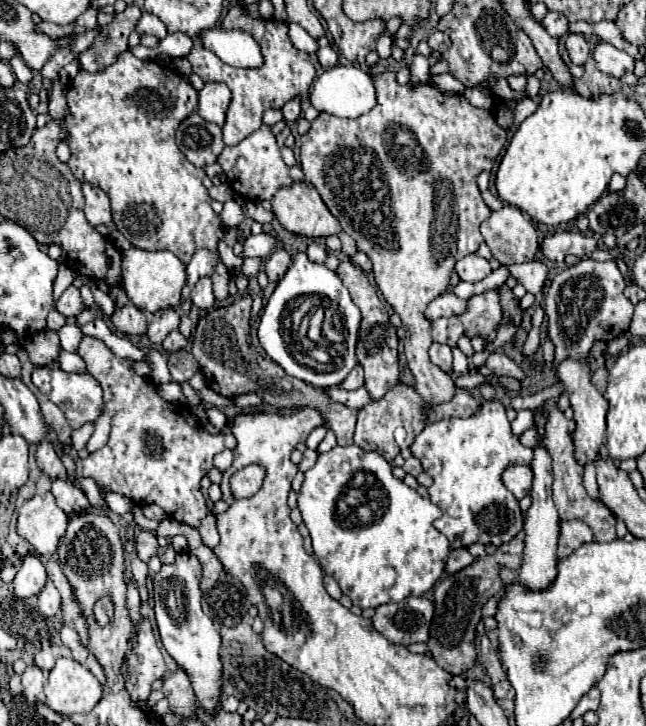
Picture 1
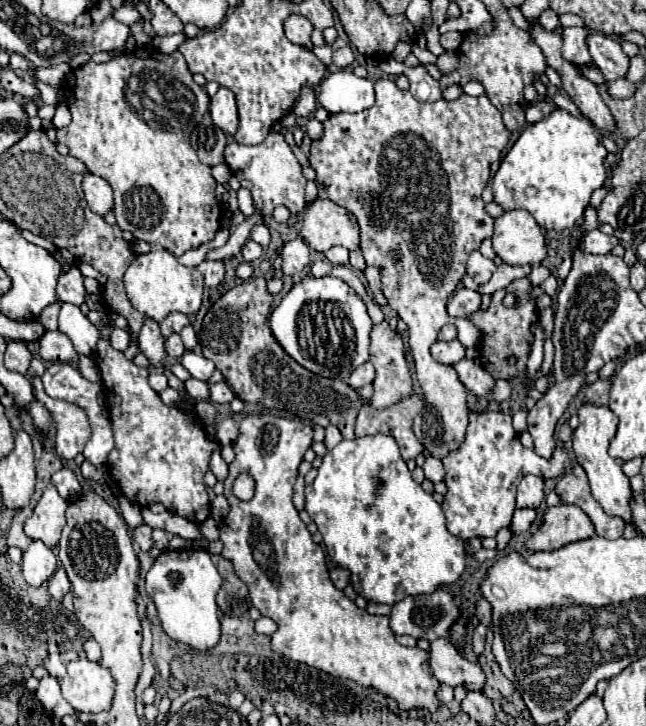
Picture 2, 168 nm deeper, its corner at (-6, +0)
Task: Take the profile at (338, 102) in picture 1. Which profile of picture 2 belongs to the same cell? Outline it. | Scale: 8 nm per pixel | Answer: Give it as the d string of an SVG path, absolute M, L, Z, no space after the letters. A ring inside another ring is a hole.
M338 69L330 71L322 83L320 83L320 95L318 103L328 111L328 113L360 113L364 109L370 109L374 105L374 83L370 79L356 77L348 69Z

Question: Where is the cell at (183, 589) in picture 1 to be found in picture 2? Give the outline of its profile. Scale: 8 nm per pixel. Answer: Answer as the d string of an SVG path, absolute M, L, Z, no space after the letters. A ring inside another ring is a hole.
M166 549L146 575L146 591L156 603L164 633L194 651L210 651L220 641L218 607L214 601L220 585L222 577L204 549Z

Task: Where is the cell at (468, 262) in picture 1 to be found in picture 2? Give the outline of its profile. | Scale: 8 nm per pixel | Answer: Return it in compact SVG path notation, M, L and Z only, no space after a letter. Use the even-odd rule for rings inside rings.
M472 251L468 257L468 265L466 265L466 273L476 281L476 285L486 283L492 273L496 271L496 265L492 259L486 259L480 251Z

